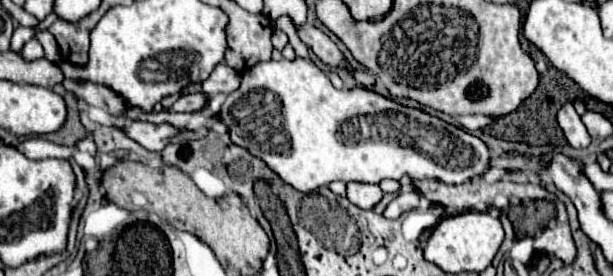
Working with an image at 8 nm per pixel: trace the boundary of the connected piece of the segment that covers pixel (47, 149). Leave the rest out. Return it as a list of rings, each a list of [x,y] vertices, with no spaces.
[[[31,137],[31,139],[23,139],[17,147],[19,151],[23,151],[23,155],[27,155],[29,159],[45,159],[45,157],[59,157],[59,159],[71,159],[73,153],[77,151],[77,147],[63,147],[63,145],[55,145],[47,139],[41,137]]]

